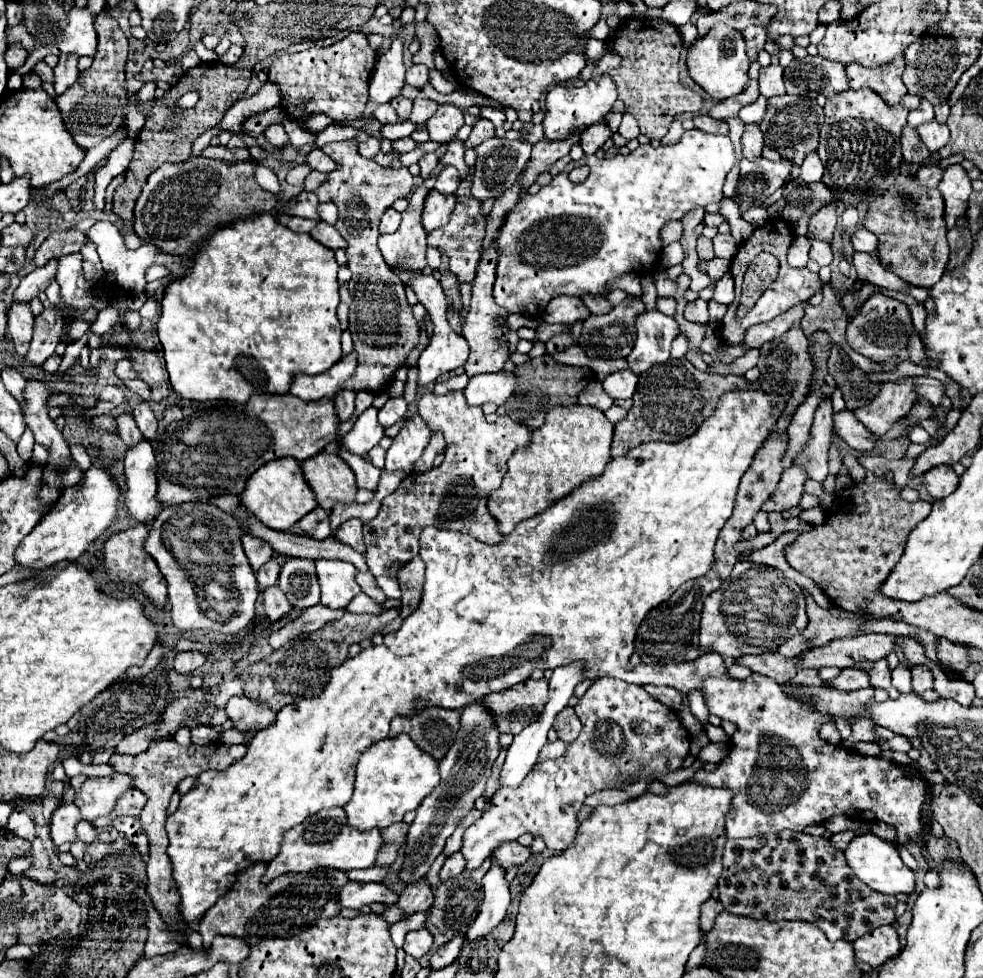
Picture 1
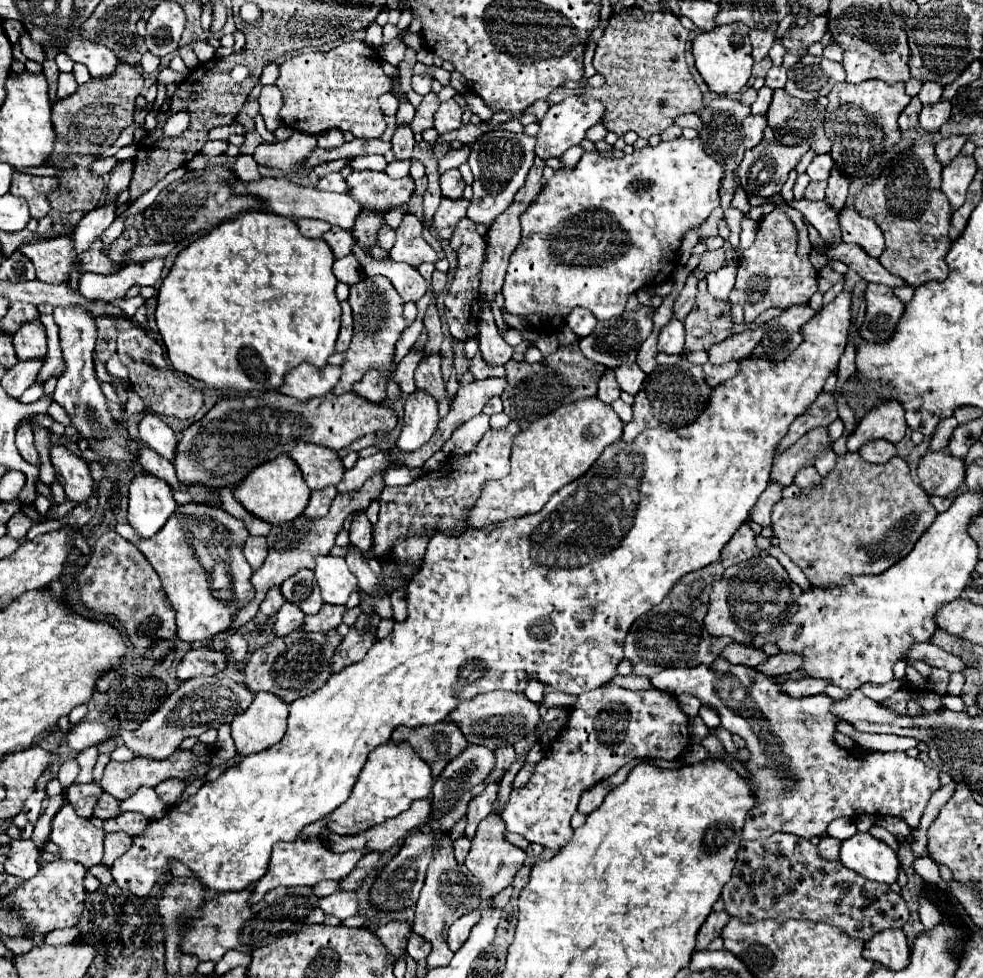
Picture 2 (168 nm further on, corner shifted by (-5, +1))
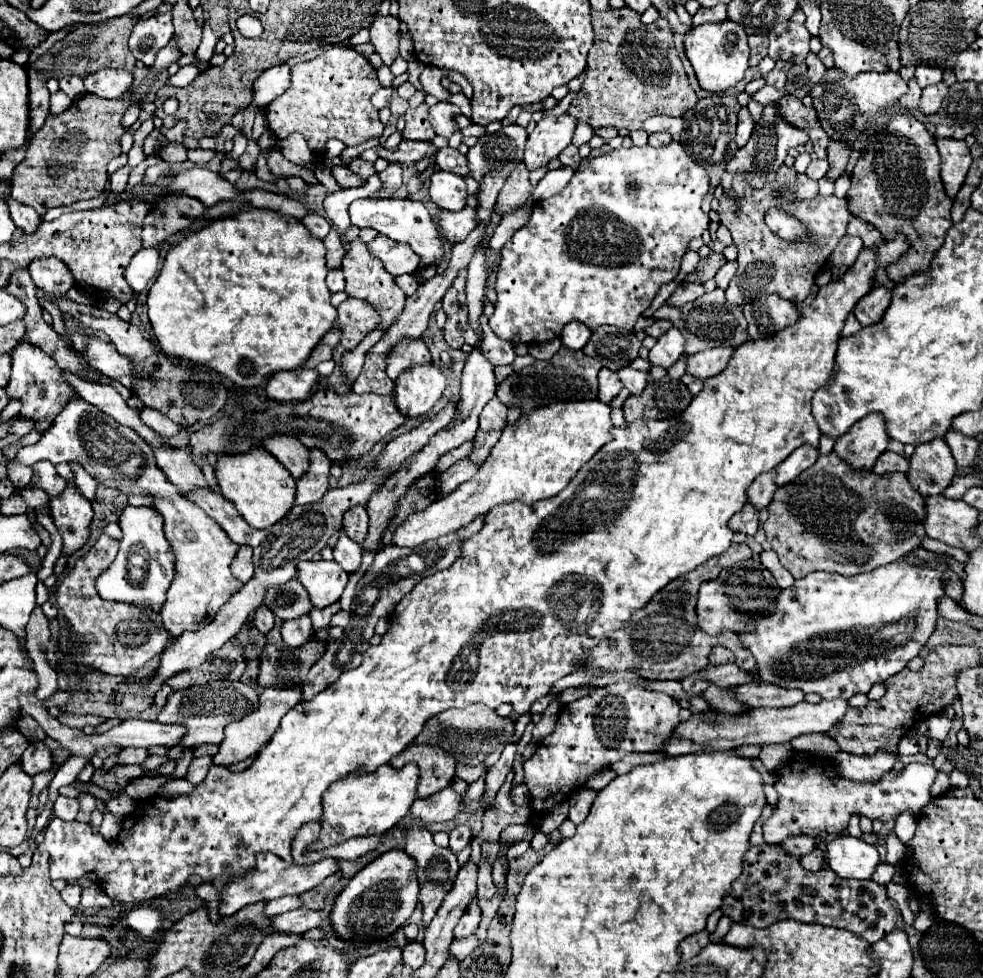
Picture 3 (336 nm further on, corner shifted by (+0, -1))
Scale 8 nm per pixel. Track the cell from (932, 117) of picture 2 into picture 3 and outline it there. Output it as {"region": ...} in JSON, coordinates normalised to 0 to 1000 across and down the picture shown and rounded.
{"region":[[[960,85],[942,89],[942,91],[938,93],[938,101],[936,101],[936,107],[934,107],[936,116],[938,116],[940,120],[950,118],[950,116],[956,111],[956,105],[958,105],[958,101],[960,101],[962,95],[964,95],[964,89],[962,89]]]}

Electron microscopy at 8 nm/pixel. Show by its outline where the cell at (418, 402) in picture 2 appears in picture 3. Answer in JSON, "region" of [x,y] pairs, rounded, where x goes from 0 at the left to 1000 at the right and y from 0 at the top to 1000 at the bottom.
{"region":[[[427,373],[413,379],[403,390],[403,414],[411,426],[425,428],[433,424],[450,406],[454,385],[444,373]]]}

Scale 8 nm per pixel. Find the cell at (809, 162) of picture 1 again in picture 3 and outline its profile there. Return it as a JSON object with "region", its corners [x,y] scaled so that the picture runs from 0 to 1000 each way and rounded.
{"region":[[[828,163],[824,169],[822,169],[822,173],[820,173],[820,179],[824,181],[824,183],[836,183],[838,179],[840,179],[840,175],[842,175],[842,165],[836,165],[836,163]]]}

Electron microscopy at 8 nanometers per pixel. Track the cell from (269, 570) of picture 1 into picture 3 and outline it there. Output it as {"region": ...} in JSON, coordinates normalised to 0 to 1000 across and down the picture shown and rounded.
{"region":[[[267,619],[267,621],[260,623],[260,627],[258,627],[258,639],[267,647],[273,647],[279,641],[279,629],[277,629],[277,625],[271,619]]]}

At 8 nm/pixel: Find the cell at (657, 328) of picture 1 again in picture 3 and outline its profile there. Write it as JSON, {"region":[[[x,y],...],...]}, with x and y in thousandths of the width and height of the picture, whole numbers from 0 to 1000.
{"region":[[[684,334],[673,345],[669,345],[667,353],[661,357],[661,371],[680,377],[690,369],[694,361],[696,361],[696,345],[688,334]]]}

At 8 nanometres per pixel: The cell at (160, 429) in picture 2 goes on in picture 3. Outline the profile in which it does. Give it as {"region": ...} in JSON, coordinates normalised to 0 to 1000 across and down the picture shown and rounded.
{"region":[[[155,457],[161,478],[167,482],[167,486],[183,500],[193,502],[197,498],[212,498],[205,480],[195,473],[195,467],[191,465],[189,457]]]}

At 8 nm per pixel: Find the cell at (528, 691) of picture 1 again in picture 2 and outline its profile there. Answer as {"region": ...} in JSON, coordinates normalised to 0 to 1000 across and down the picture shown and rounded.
{"region":[[[499,707],[485,711],[479,717],[469,717],[469,721],[457,729],[455,737],[461,737],[469,745],[477,762],[493,762],[504,768],[514,762],[524,762],[544,745],[548,739],[548,721],[540,719],[532,709]]]}

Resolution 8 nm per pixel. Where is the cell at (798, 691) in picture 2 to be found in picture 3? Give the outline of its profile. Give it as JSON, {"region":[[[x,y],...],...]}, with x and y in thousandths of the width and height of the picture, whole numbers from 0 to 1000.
{"region":[[[773,696],[749,702],[749,715],[761,723],[806,723],[818,715],[818,709]]]}

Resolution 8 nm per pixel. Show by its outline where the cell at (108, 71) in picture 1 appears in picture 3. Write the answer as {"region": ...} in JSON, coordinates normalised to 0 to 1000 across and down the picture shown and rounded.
{"region":[[[128,93],[122,101],[102,101],[87,95],[65,116],[51,116],[47,126],[33,138],[24,165],[14,173],[12,203],[20,203],[20,208],[35,212],[39,220],[45,222],[45,218],[53,212],[102,201],[110,185],[108,169],[124,156],[122,140],[128,136],[124,118],[130,111],[132,101],[132,93]]]}

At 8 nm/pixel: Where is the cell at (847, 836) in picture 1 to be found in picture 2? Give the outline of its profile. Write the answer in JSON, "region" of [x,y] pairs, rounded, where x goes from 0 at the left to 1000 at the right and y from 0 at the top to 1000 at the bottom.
{"region":[[[835,856],[833,864],[831,864],[835,876],[839,876],[841,880],[851,880],[854,878],[854,866],[856,866],[856,860],[851,860],[847,856]]]}

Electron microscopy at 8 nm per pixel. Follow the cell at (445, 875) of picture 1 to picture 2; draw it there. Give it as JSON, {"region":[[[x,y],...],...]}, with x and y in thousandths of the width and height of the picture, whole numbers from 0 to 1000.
{"region":[[[467,856],[467,858],[461,860],[461,866],[463,866],[463,878],[465,878],[467,884],[471,884],[473,876],[475,876],[475,872],[477,872],[477,864],[479,864],[479,862],[477,862],[475,856]]]}

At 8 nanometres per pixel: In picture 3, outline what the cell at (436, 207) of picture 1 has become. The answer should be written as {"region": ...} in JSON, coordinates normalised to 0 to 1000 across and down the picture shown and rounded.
{"region":[[[472,212],[470,216],[448,216],[446,224],[446,230],[458,248],[472,246],[476,238],[482,234],[482,228],[484,216],[480,212]]]}

